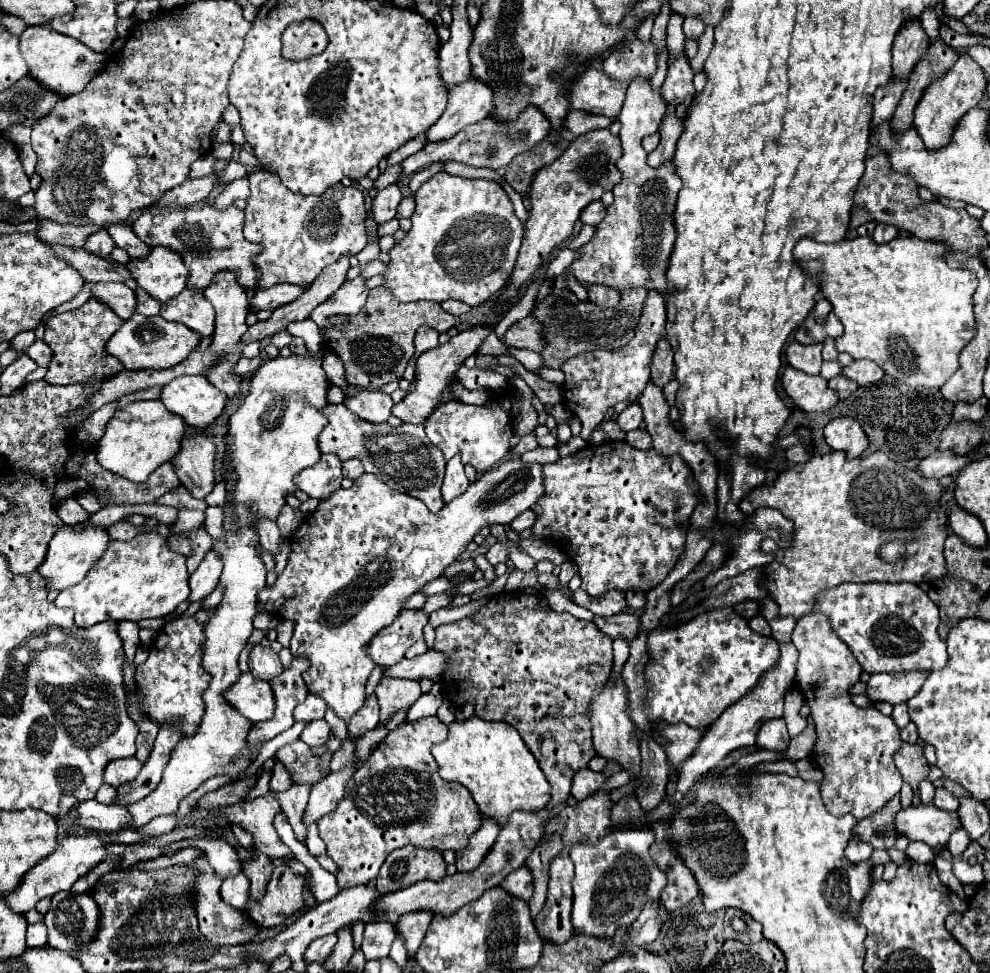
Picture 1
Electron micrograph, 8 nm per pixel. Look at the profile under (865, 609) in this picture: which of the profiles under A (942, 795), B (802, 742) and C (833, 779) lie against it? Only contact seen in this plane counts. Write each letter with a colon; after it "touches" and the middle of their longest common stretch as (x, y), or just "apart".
A: apart
B: apart
C: touches (839, 638)

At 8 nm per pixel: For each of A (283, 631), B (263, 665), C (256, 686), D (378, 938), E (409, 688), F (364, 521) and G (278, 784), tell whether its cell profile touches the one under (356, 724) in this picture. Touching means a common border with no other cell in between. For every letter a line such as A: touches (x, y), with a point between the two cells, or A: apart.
A: apart
B: apart
C: apart
D: apart
E: touches (379, 708)
F: touches (358, 710)
G: apart

